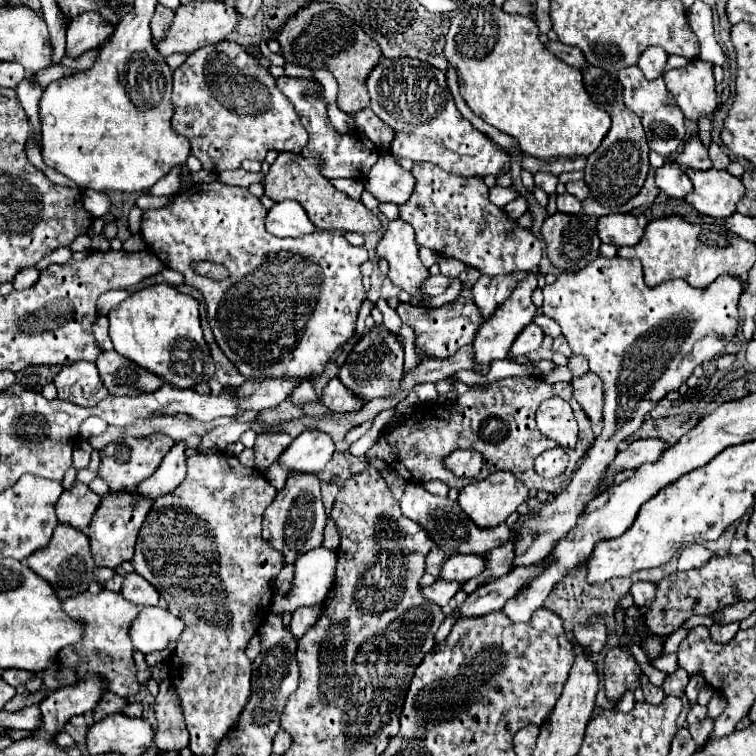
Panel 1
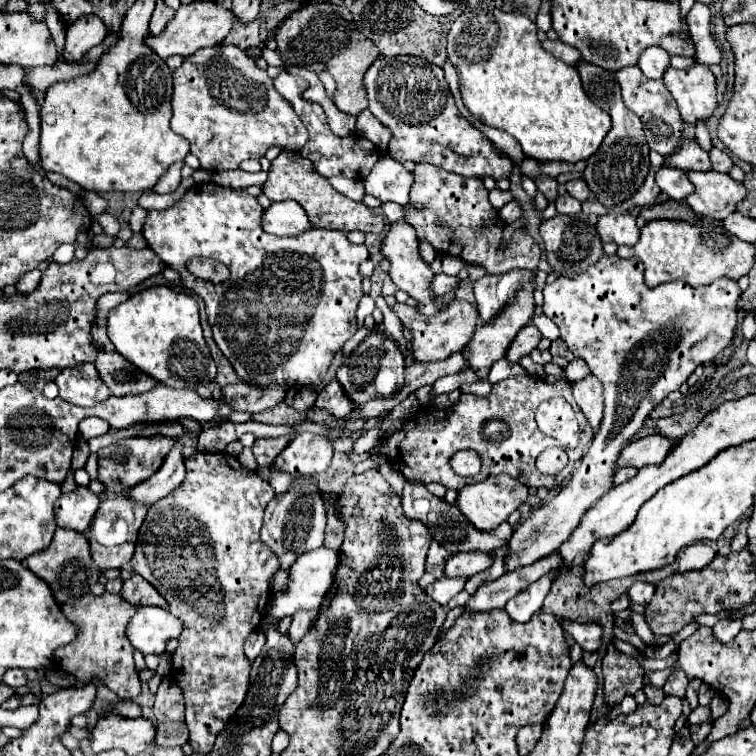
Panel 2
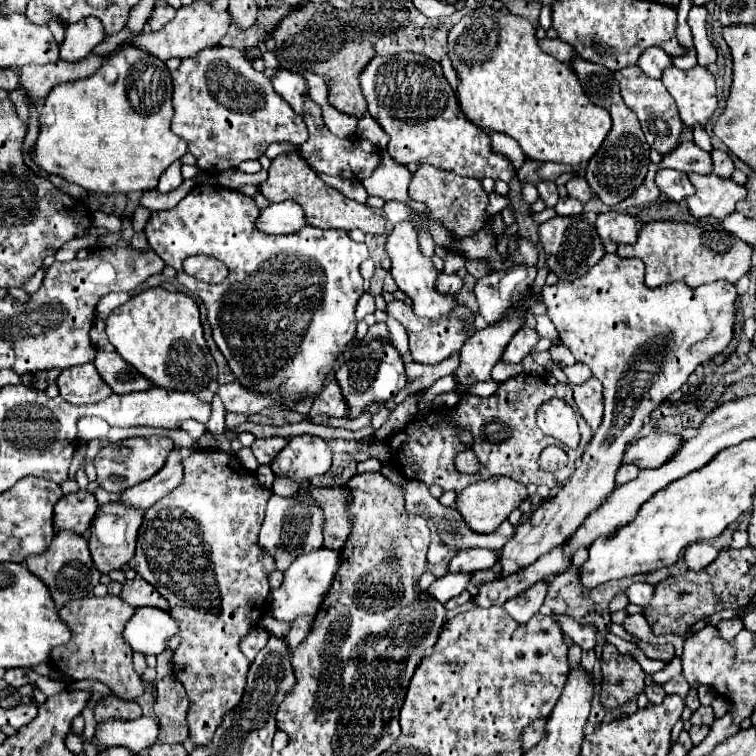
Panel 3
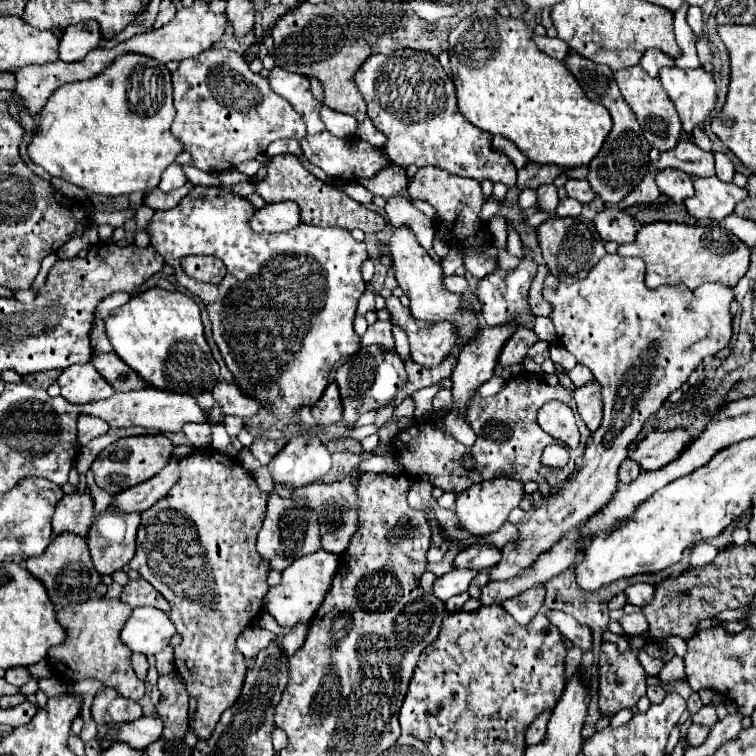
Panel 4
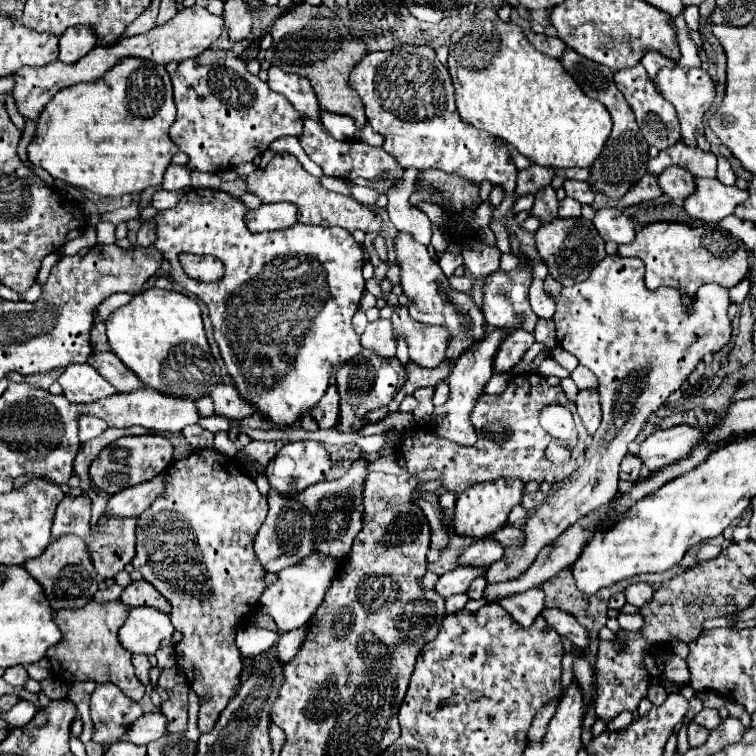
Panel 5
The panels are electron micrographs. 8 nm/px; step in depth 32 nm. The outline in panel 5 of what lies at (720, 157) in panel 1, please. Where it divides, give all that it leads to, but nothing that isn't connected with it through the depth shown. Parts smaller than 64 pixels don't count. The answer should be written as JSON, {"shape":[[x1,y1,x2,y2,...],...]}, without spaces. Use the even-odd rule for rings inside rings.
{"shape":[[718,158,718,180,726,186,734,186,734,182,736,182,736,176,726,158]]}

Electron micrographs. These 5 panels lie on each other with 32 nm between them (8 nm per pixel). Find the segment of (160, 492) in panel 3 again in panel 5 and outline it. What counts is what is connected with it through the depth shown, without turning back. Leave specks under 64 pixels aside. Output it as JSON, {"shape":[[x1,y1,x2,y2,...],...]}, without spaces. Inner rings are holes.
{"shape":[[160,474,158,478,132,486,132,488,124,488,118,494,112,494,108,498,106,504,106,516,120,516,120,518,128,518,128,516,140,516,150,504,152,500,156,500,156,496,160,496,160,492,164,490,166,484,166,476]]}

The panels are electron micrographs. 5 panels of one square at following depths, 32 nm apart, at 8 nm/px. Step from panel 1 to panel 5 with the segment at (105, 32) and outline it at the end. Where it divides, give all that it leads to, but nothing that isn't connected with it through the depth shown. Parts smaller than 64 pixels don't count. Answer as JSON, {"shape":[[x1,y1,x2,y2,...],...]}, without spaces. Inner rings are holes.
{"shape":[[68,28,60,36,60,60,64,64,74,64,96,46,96,36,88,28]]}

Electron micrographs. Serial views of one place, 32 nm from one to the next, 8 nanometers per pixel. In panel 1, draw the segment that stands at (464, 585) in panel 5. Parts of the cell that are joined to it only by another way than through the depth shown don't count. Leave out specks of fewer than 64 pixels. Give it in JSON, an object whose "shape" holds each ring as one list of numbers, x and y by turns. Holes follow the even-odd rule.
{"shape":[[438,580,438,582,422,588,424,596,428,600,436,602,440,608,444,608,458,590,462,590,462,582,448,582,448,580]]}

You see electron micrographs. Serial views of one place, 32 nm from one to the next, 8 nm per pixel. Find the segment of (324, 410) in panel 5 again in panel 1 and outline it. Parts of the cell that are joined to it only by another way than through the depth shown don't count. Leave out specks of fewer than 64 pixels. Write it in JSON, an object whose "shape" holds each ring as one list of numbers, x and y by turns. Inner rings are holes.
{"shape":[[332,378,328,382,328,386,322,392,320,402,334,414,346,414,352,410,360,410,362,408,362,400,356,400,356,396,352,396,352,392,348,392,338,378]]}

